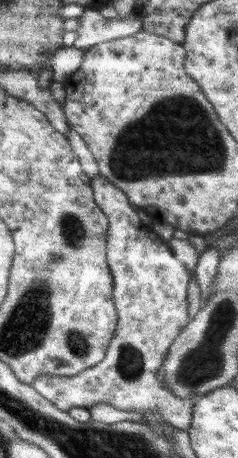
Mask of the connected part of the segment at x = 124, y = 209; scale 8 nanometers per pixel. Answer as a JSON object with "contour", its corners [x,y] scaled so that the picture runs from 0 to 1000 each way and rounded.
{"contour":[[[429,382],[382,389],[395,437],[454,480],[454,515],[445,517],[450,579],[462,583],[475,624],[475,653],[496,688],[496,712],[479,738],[462,745],[441,782],[403,799],[361,803],[319,821],[160,819],[134,832],[134,847],[206,873],[235,891],[286,897],[294,891],[378,893],[403,882],[462,882],[521,900],[664,900],[714,928],[765,937],[798,937],[807,924],[807,889],[815,869],[790,876],[739,869],[672,832],[668,812],[723,745],[739,742],[756,723],[794,705],[786,631],[798,598],[756,568],[731,563],[702,531],[681,528],[634,493],[588,483],[576,454],[542,437],[529,421],[454,395]]]}

